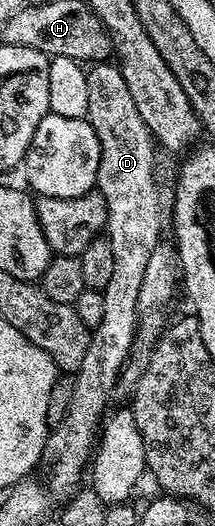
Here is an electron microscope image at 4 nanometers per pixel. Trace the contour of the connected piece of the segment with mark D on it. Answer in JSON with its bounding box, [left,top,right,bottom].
[44,62,164,498]

